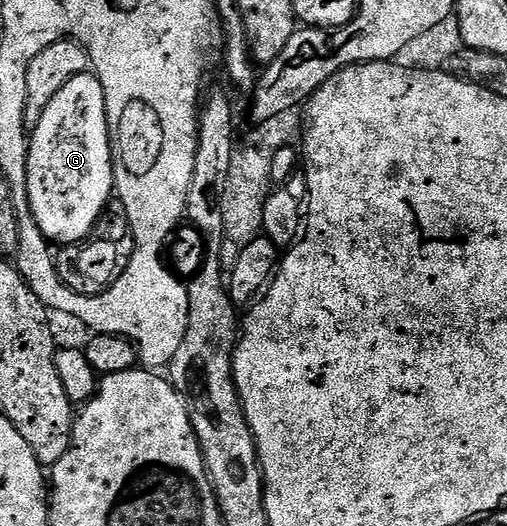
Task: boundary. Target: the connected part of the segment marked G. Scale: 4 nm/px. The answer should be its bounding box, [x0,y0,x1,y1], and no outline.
[24,71,116,247]

